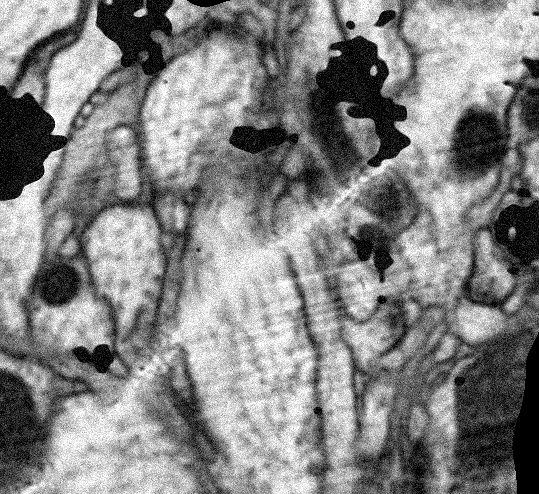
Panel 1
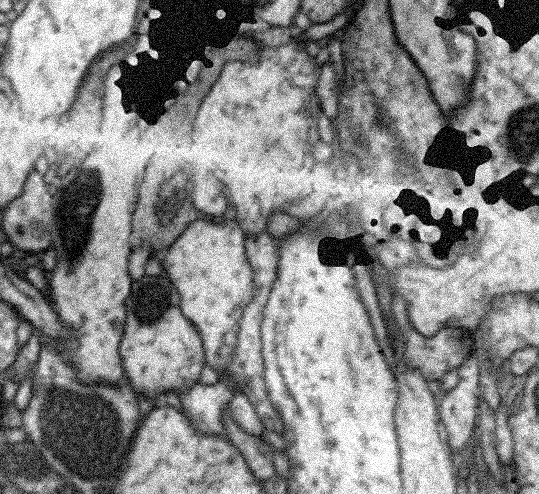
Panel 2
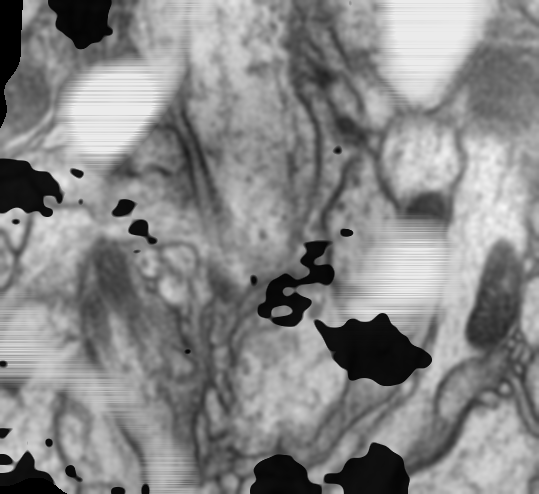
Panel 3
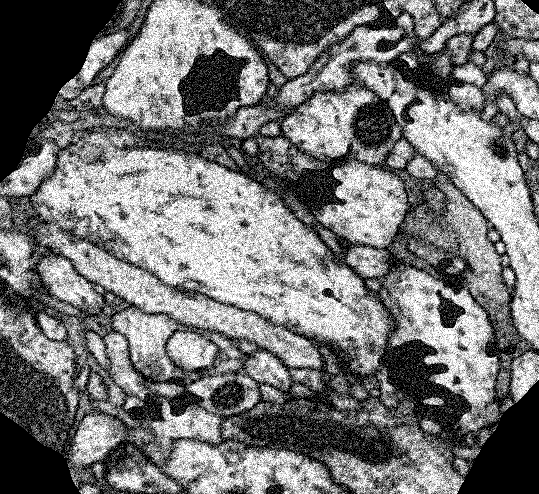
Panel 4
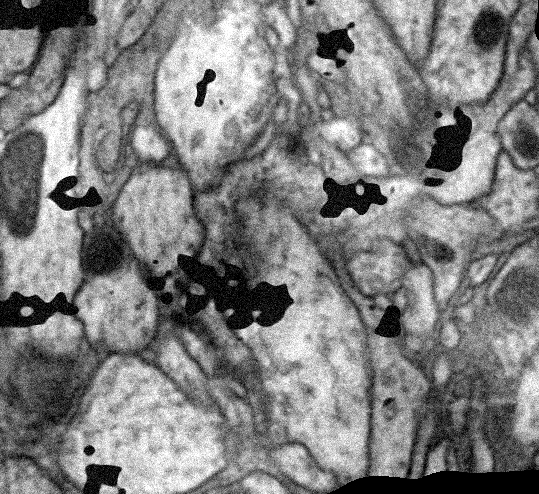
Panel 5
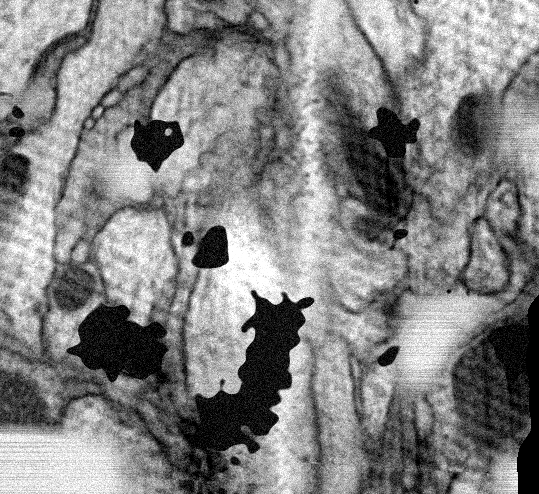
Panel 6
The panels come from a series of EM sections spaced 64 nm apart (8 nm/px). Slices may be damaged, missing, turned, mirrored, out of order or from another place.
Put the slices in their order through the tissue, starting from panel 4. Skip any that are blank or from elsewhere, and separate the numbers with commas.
4, 1, 6, 2, 3, 5

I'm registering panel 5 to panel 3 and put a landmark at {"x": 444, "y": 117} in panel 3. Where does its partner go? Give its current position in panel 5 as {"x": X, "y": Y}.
{"x": 101, "y": 348}

